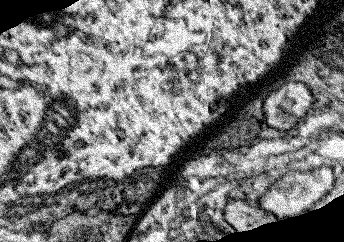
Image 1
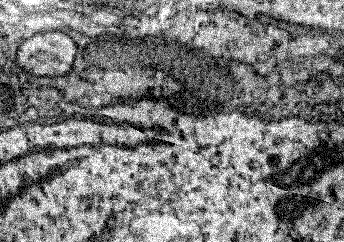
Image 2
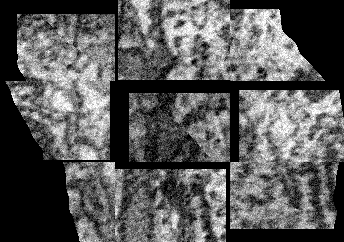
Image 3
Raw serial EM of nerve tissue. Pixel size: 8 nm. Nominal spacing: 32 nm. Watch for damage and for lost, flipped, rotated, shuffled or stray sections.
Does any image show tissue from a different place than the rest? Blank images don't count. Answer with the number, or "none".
none

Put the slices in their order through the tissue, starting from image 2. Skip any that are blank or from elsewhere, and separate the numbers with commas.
2, 1, 3

